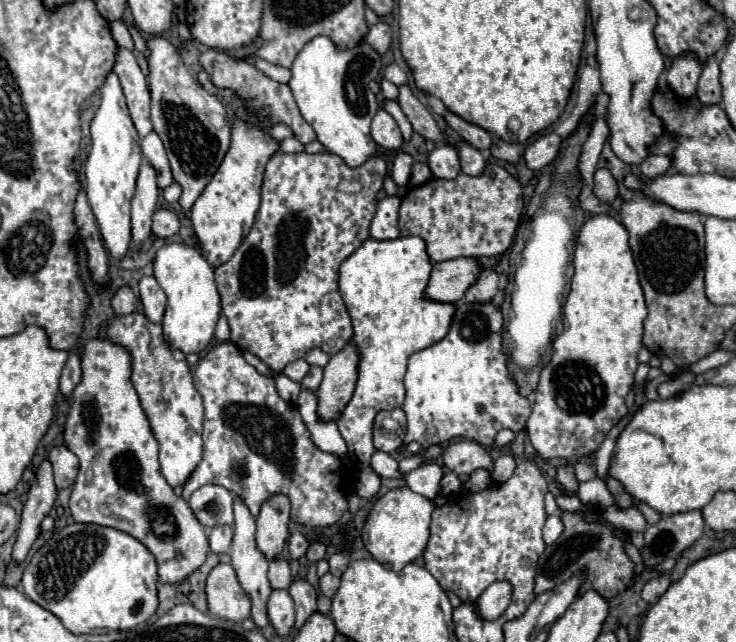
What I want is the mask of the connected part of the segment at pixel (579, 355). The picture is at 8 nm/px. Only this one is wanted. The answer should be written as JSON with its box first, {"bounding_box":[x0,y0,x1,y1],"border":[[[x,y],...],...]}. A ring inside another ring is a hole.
{"bounding_box":[526,214,646,460],"border":[[[598,214],[598,216],[592,216],[590,220],[584,222],[584,226],[580,228],[578,232],[578,240],[576,240],[576,252],[574,252],[574,276],[572,276],[572,282],[570,282],[570,294],[566,298],[566,304],[564,304],[564,330],[556,336],[554,340],[554,352],[552,352],[552,360],[550,364],[546,364],[540,372],[540,382],[538,382],[538,388],[534,392],[534,406],[532,406],[532,414],[526,422],[526,430],[528,430],[528,438],[532,442],[532,446],[536,448],[536,452],[542,456],[542,458],[566,458],[566,460],[576,460],[580,456],[586,456],[586,454],[592,454],[598,450],[598,446],[602,444],[602,440],[606,438],[606,434],[610,432],[610,428],[628,412],[624,400],[628,396],[628,392],[632,390],[632,382],[634,382],[634,372],[638,368],[638,350],[642,348],[642,322],[646,318],[646,304],[644,304],[644,294],[642,294],[642,288],[640,288],[640,282],[638,282],[638,270],[636,270],[636,264],[634,264],[634,258],[632,258],[632,252],[630,252],[630,246],[628,246],[628,232],[626,228],[616,222],[616,218],[608,216],[608,214]]]}

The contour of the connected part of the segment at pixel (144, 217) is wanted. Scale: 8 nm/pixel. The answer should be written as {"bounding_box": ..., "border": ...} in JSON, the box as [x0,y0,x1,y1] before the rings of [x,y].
{"bounding_box":[132,160,158,244],"border":[[[146,160],[140,166],[140,174],[136,180],[136,192],[132,198],[132,238],[134,242],[142,244],[150,236],[150,222],[152,214],[156,210],[158,202],[158,182],[156,182],[156,172],[146,164]]]}

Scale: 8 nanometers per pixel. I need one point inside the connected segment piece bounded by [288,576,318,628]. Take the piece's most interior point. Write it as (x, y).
(302, 592)

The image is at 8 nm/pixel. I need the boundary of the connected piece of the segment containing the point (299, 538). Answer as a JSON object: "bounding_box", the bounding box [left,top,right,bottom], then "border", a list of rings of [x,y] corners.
{"bounding_box":[288,532,308,560],"border":[[[292,532],[290,538],[288,538],[288,550],[290,550],[290,556],[292,560],[300,560],[306,550],[308,550],[308,540],[304,538],[302,532]]]}

